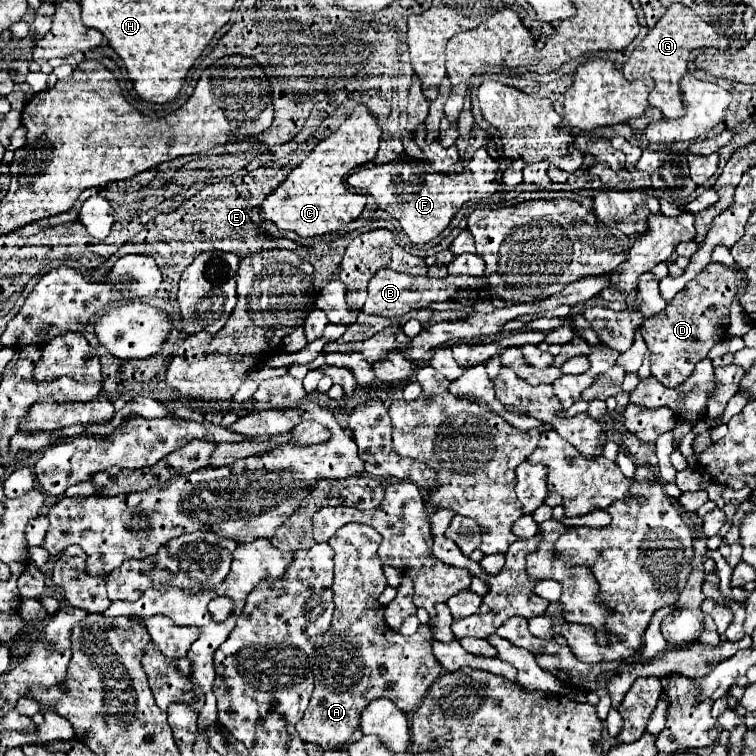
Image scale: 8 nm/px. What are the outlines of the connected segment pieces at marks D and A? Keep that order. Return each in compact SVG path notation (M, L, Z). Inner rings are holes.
M709 263L667 303L661 313L645 319L641 333L651 351L651 375L667 387L681 385L693 371L693 365L707 357L709 349L717 341L727 337L731 303L741 291L741 285L741 271L735 271L723 263Z
M347 523L329 539L335 551L335 613L331 629L325 633L321 649L317 649L315 689L309 707L297 723L299 737L323 749L341 747L359 725L365 705L379 697L391 699L405 713L415 711L441 675L441 665L431 651L429 625L419 625L411 637L403 637L385 625L385 607L379 603L379 595L387 587L387 579L377 557L379 543L381 535L359 523Z

